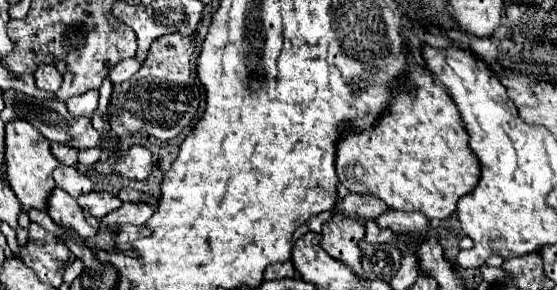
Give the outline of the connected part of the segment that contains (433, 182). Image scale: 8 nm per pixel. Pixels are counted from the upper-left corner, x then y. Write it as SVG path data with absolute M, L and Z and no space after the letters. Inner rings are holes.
M410 53L406 77L414 83L412 91L394 93L390 87L390 103L370 129L344 127L336 143L336 173L350 193L372 193L392 209L422 211L428 219L446 219L456 211L458 199L476 187L480 165L468 147L468 135L454 101L416 61L414 53Z

